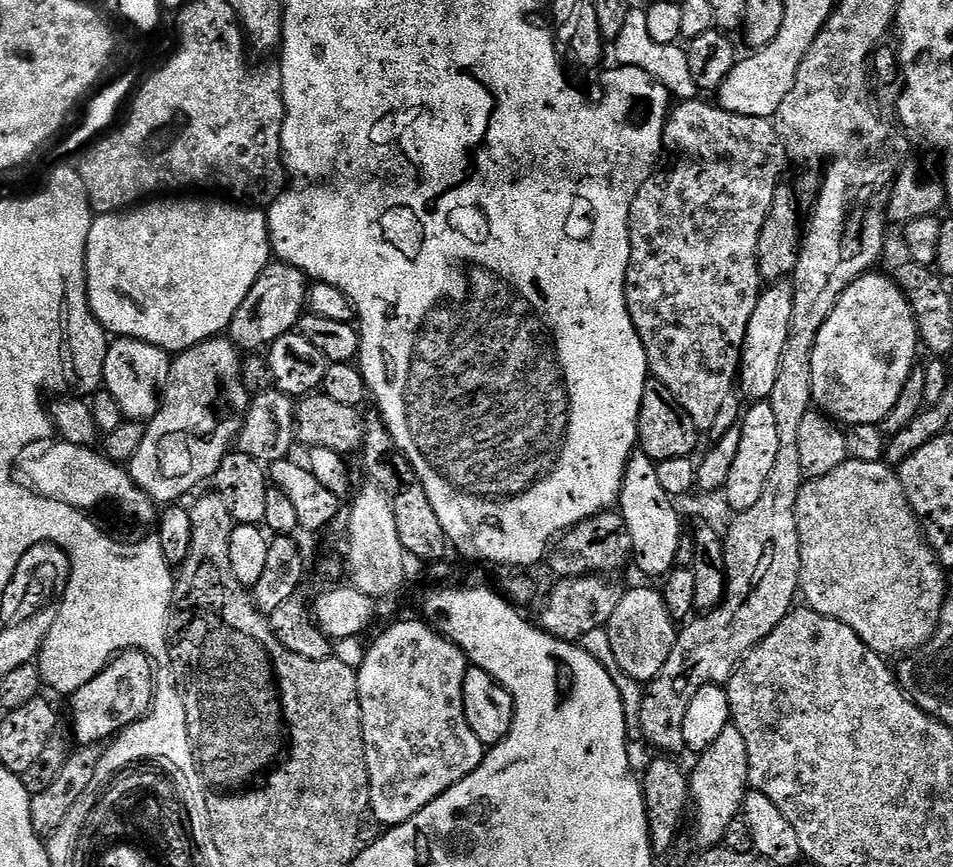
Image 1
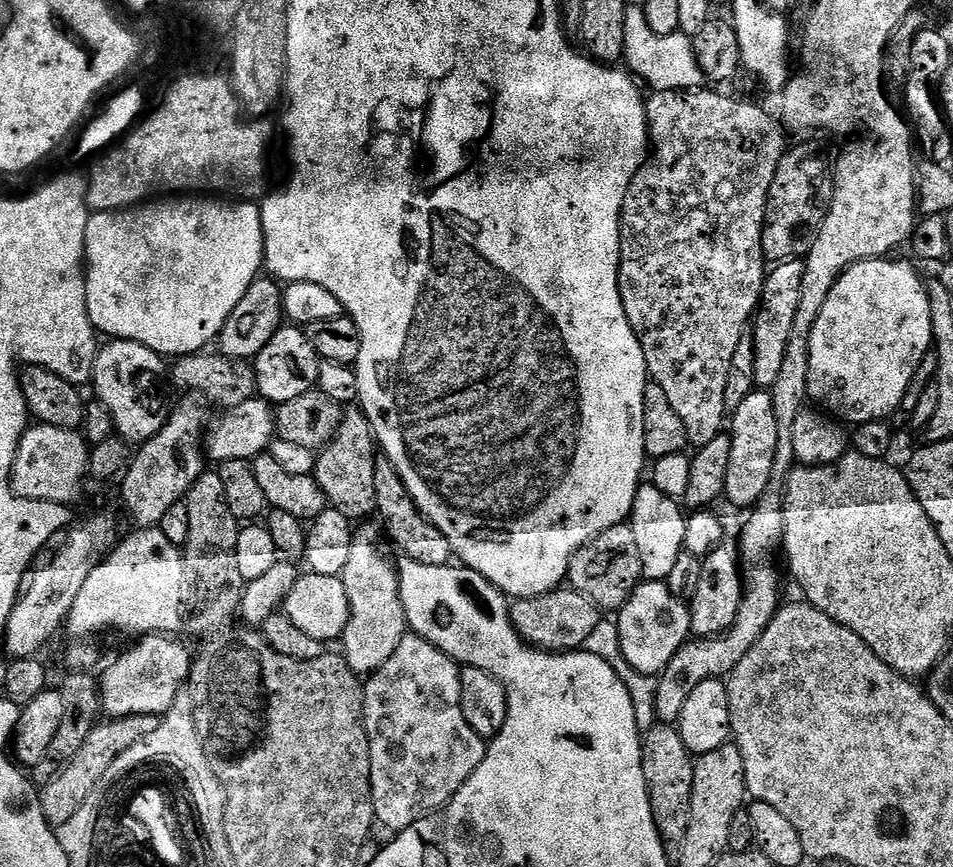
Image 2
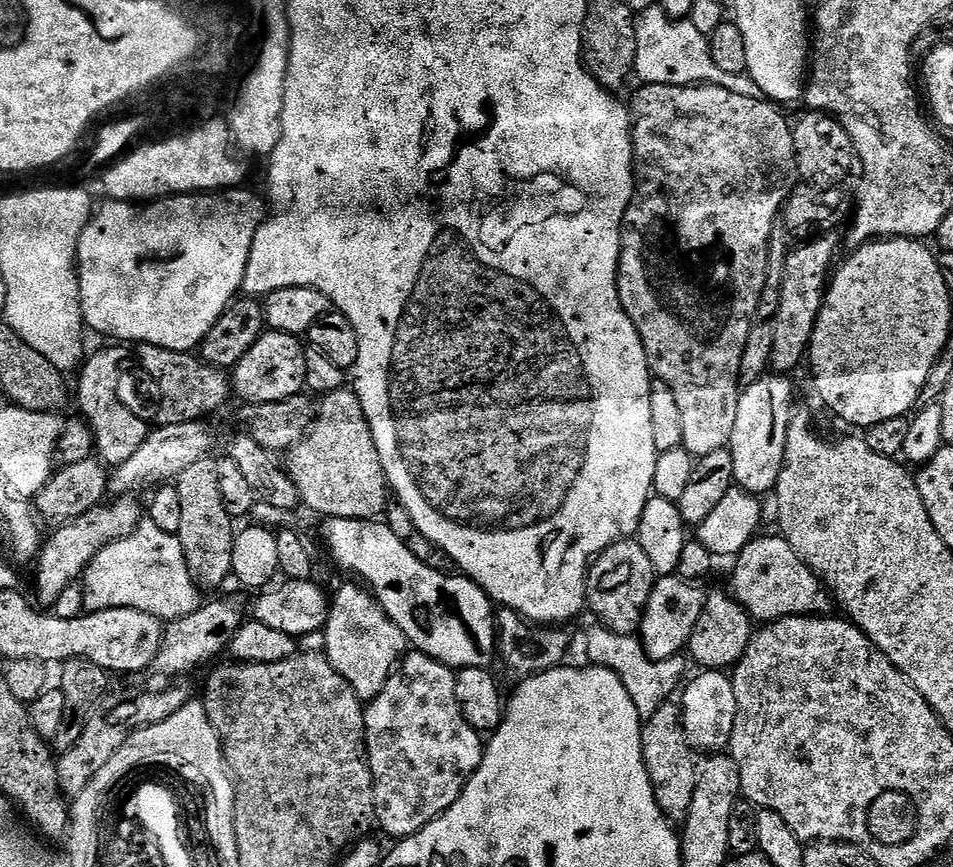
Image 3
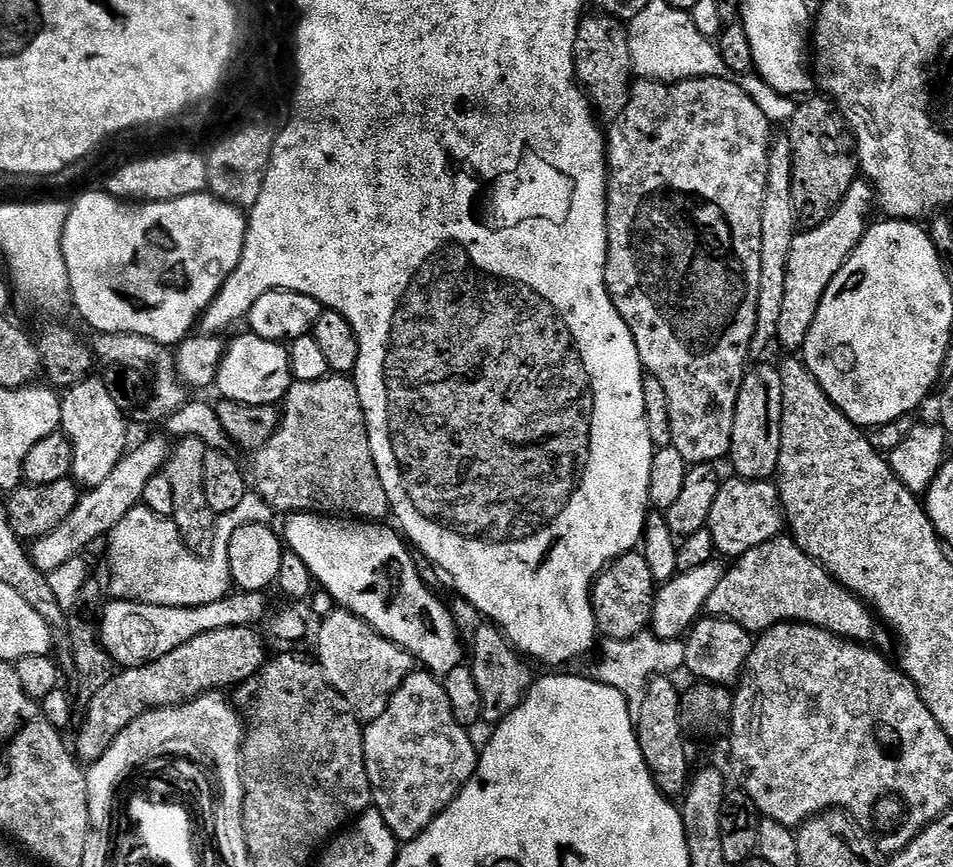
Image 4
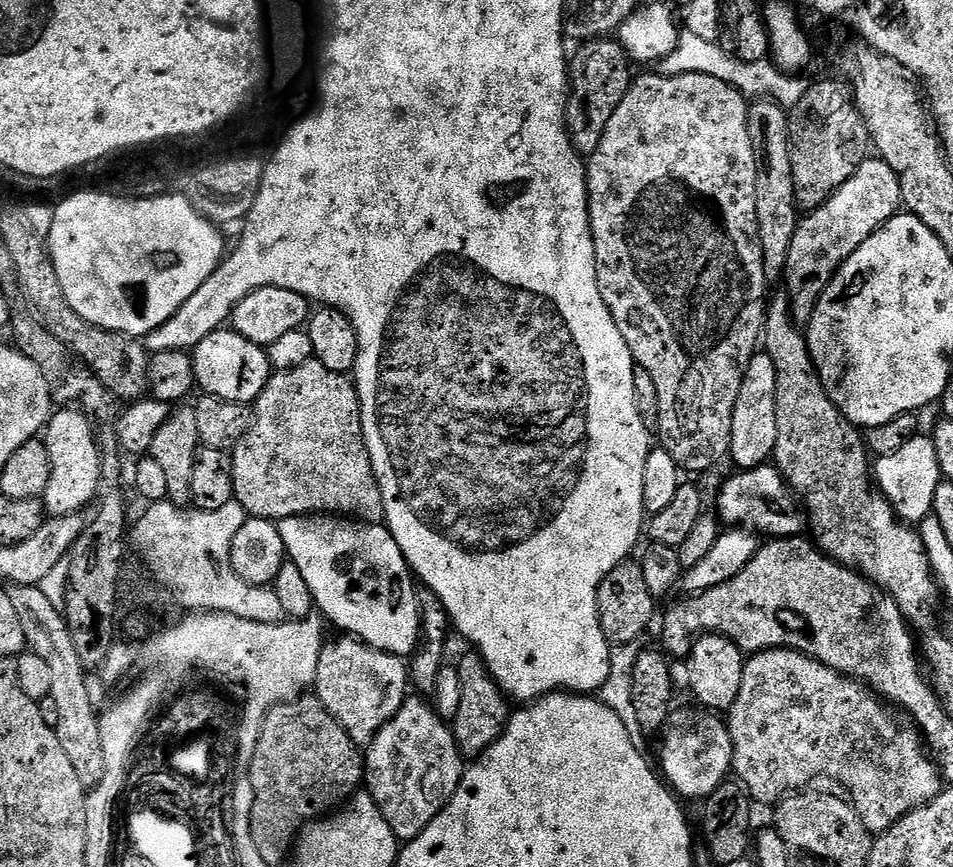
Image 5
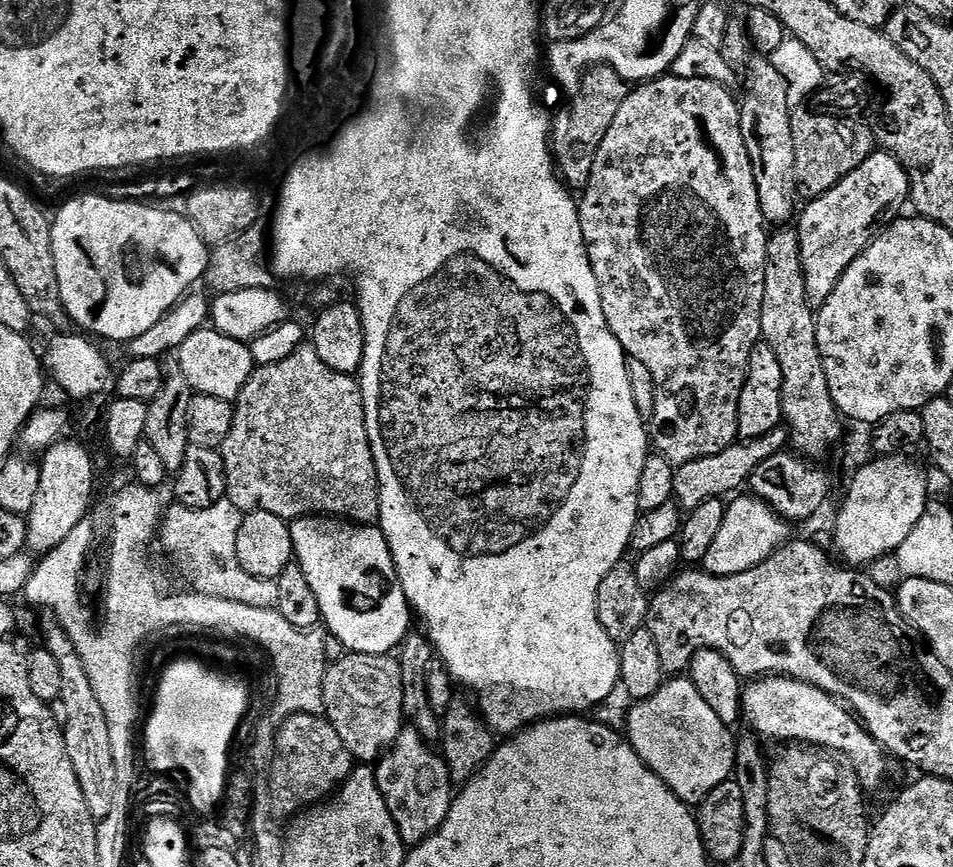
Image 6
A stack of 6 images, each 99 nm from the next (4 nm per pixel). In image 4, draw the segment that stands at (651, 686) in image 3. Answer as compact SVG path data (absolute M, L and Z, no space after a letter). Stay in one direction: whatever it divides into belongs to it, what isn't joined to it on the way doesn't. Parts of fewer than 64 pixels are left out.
M650 630L639 632L625 640L604 638L599 641L598 653L600 661L596 664L595 675L606 686L614 686L628 699L629 705L638 706L646 698L648 684L656 676L671 677L674 672L681 671L686 662L686 646L684 640L663 640Z

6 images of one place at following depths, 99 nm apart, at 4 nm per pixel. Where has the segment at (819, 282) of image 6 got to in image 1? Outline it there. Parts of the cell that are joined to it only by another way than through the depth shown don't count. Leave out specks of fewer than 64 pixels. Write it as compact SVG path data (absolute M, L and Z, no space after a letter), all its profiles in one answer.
M772 282L767 285L761 291L760 297L758 298L758 306L754 306L754 314L750 314L750 326L746 330L746 338L744 339L744 348L740 352L740 371L738 373L738 384L739 387L744 387L744 392L749 396L749 401L752 402L764 402L771 397L772 391L774 390L774 382L778 382L778 370L782 366L782 354L786 350L786 338L790 334L790 318L794 314L794 292L795 287L788 282Z

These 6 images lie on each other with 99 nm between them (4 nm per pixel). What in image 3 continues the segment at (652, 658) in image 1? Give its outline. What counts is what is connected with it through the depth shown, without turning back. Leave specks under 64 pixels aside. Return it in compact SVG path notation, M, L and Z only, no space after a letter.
M678 574L657 579L638 629L640 645L644 647L647 656L661 660L679 656L687 649L690 634L694 634L694 626L698 626L698 618L704 609L706 592L700 588L703 587L699 583L684 580Z

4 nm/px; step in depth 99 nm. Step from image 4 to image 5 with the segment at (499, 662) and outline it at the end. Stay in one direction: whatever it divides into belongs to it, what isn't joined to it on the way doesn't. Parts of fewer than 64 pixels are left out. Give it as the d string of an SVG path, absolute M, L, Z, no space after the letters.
M468 650L458 661L458 667L462 678L462 706L458 706L458 714L455 720L451 721L450 727L456 734L456 744L461 753L465 757L476 758L504 733L504 727L510 719L510 700L488 672L484 659L475 651Z

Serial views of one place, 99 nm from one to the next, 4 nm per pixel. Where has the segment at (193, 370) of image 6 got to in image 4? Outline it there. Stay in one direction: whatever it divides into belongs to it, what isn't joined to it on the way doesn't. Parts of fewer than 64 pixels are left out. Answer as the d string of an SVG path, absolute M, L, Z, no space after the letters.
M245 334L245 336L240 336L236 341L229 343L224 350L224 357L220 363L220 369L218 370L218 378L216 379L214 388L215 391L220 391L219 394L225 400L233 400L234 402L242 402L243 404L249 404L250 406L266 406L267 404L279 405L283 401L284 397L288 395L288 389L292 387L294 383L292 368L291 368L291 358L289 356L289 349L285 347L283 343L279 340L267 340L261 336L254 336L251 334Z

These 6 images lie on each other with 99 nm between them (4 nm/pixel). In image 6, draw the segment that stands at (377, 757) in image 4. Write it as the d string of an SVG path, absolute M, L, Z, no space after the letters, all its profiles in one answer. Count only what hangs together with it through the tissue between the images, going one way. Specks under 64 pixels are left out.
M406 726L380 757L374 771L378 790L382 790L382 798L386 798L390 818L394 818L394 826L405 845L415 846L427 836L433 836L438 826L442 826L454 799L454 785L448 777L444 757L433 751L413 727Z

